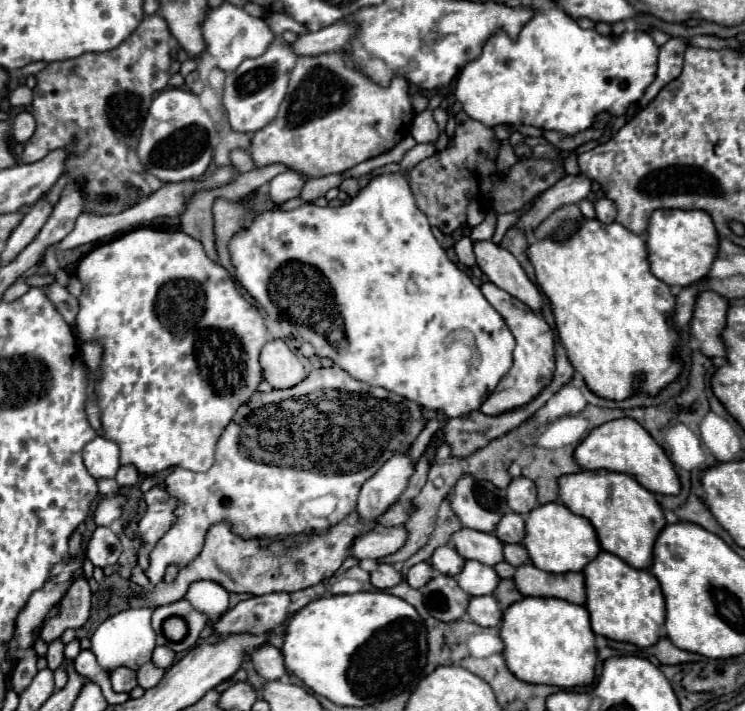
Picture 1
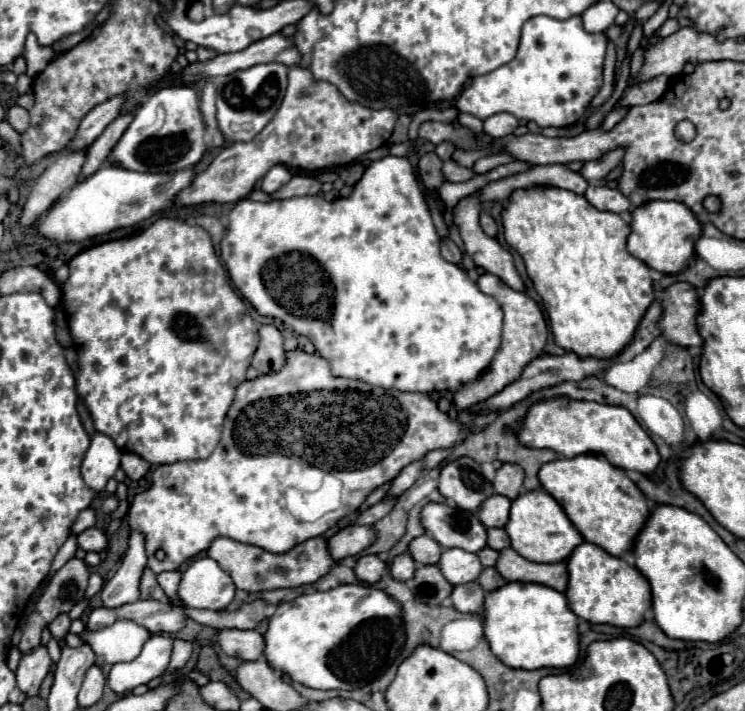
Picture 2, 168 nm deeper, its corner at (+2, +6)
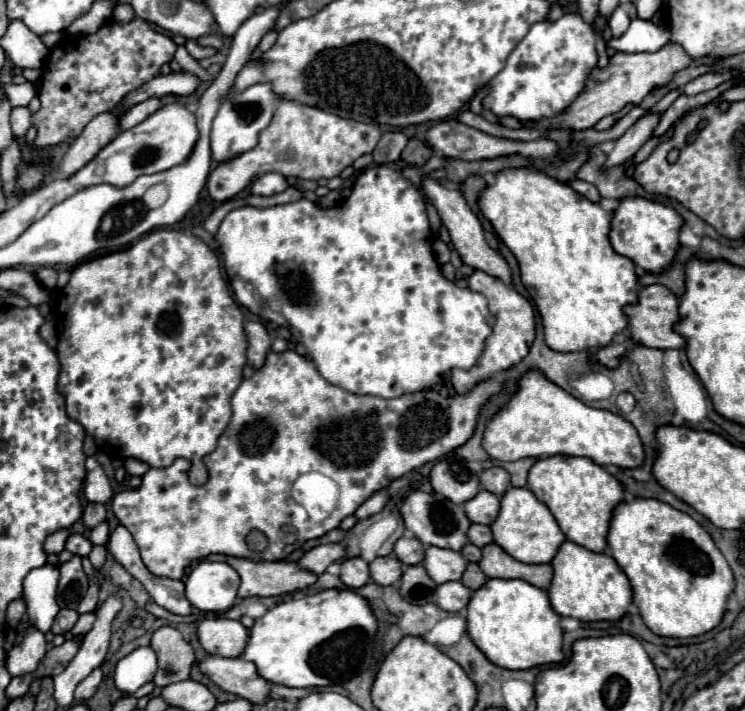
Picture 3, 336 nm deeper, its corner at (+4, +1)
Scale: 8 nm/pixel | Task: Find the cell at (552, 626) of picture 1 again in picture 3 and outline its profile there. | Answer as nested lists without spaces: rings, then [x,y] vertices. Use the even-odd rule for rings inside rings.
[[[489,580],[477,592],[473,592],[467,604],[467,634],[477,642],[477,648],[495,664],[509,670],[525,670],[543,664],[561,664],[563,654],[563,628],[561,616],[553,610],[549,594],[525,580]]]

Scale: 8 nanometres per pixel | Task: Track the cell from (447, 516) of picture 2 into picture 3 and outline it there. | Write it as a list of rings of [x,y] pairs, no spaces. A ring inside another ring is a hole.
[[[415,490],[409,494],[401,506],[401,514],[405,520],[405,528],[411,530],[423,544],[437,546],[437,548],[449,548],[449,550],[461,550],[465,544],[469,544],[467,530],[471,528],[471,522],[465,514],[463,506],[457,506],[449,500],[441,500],[435,494],[427,494],[421,490]]]

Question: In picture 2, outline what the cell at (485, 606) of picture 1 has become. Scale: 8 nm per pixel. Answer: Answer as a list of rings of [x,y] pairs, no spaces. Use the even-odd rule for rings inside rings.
[[[477,581],[455,585],[451,591],[451,601],[453,601],[453,607],[461,613],[481,613],[485,591]]]

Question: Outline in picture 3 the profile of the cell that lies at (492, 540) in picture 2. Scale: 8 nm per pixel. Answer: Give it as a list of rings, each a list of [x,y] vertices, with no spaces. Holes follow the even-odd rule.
[[[473,524],[473,526],[469,528],[469,542],[475,544],[475,546],[479,546],[479,548],[483,548],[483,546],[487,546],[487,544],[493,544],[495,540],[493,540],[493,532],[491,532],[489,526]]]

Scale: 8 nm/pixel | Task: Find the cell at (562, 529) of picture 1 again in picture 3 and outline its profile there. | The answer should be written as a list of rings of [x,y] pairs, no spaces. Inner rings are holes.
[[[509,488],[501,498],[501,512],[491,526],[495,544],[525,564],[549,564],[567,540],[549,508],[529,488]]]

